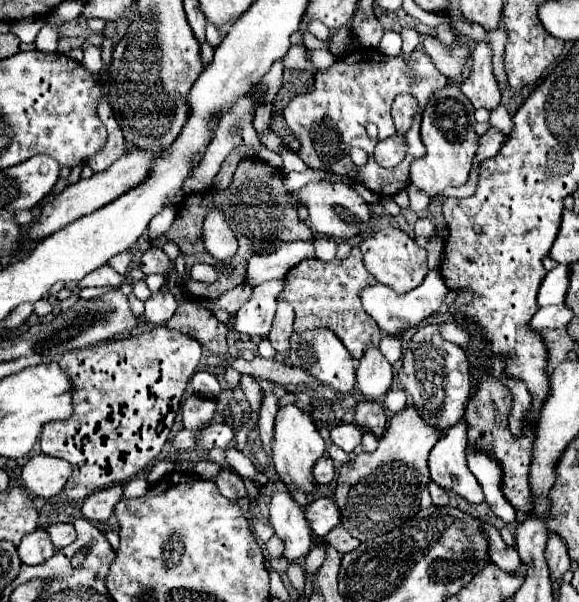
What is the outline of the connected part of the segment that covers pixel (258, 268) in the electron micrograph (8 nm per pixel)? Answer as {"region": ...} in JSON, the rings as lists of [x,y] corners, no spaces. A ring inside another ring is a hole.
{"region":[[[286,241],[276,251],[268,255],[252,255],[248,261],[248,275],[246,283],[256,287],[270,279],[284,279],[286,273],[308,257],[308,245],[306,241]]]}

